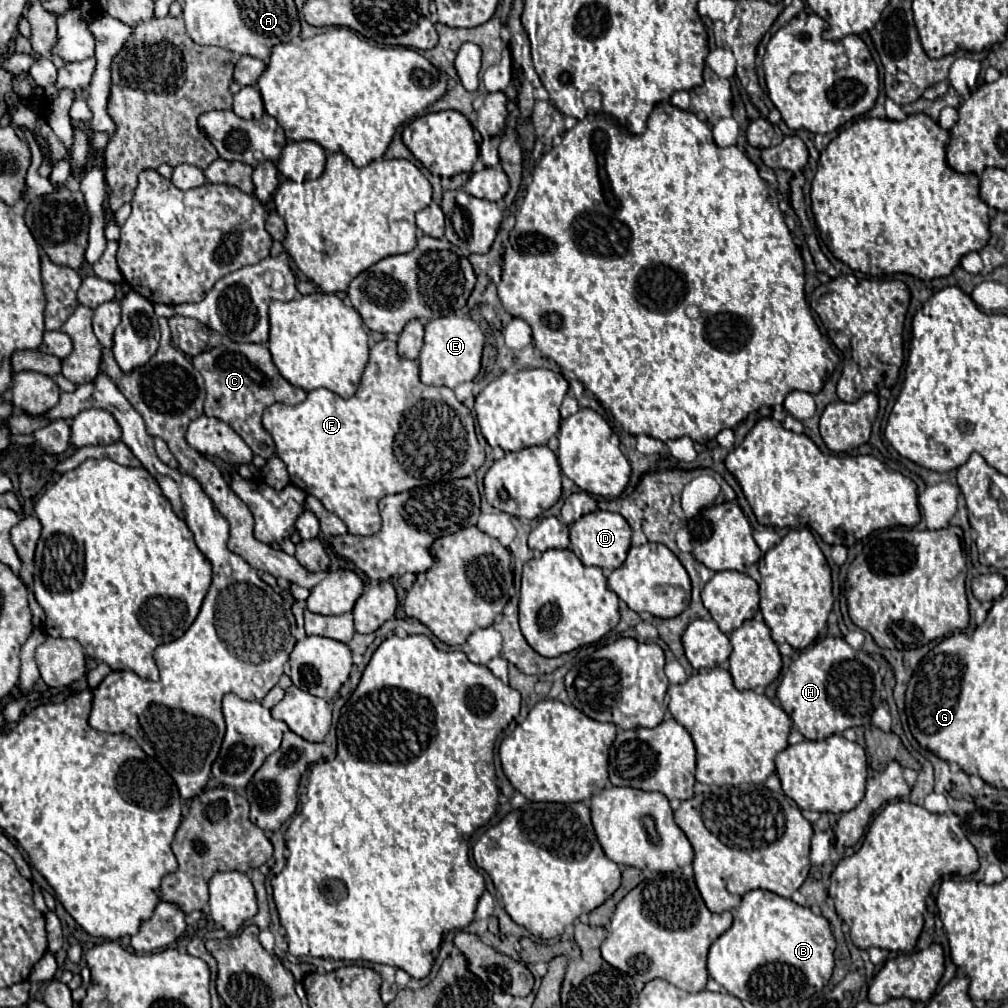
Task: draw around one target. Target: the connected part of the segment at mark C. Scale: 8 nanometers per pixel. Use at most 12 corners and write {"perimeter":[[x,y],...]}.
{"perimeter":[[234,343],[192,357],[204,413],[228,423],[260,457],[272,403],[306,391],[274,367],[266,345]]}

